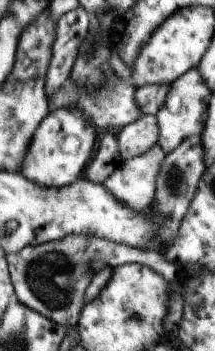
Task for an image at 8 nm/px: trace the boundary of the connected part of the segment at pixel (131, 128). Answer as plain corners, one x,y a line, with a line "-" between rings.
140,116
134,123
129,123
115,131
115,135
122,161
144,155
150,147
158,143
156,117

